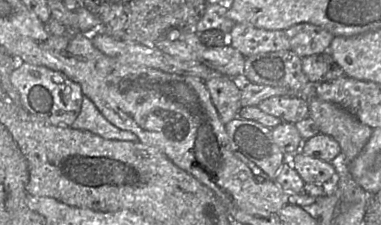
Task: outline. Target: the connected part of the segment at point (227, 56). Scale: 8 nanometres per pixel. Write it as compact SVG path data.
M230 44L222 47L206 47L201 56L201 62L222 75L233 79L244 78L246 57Z

